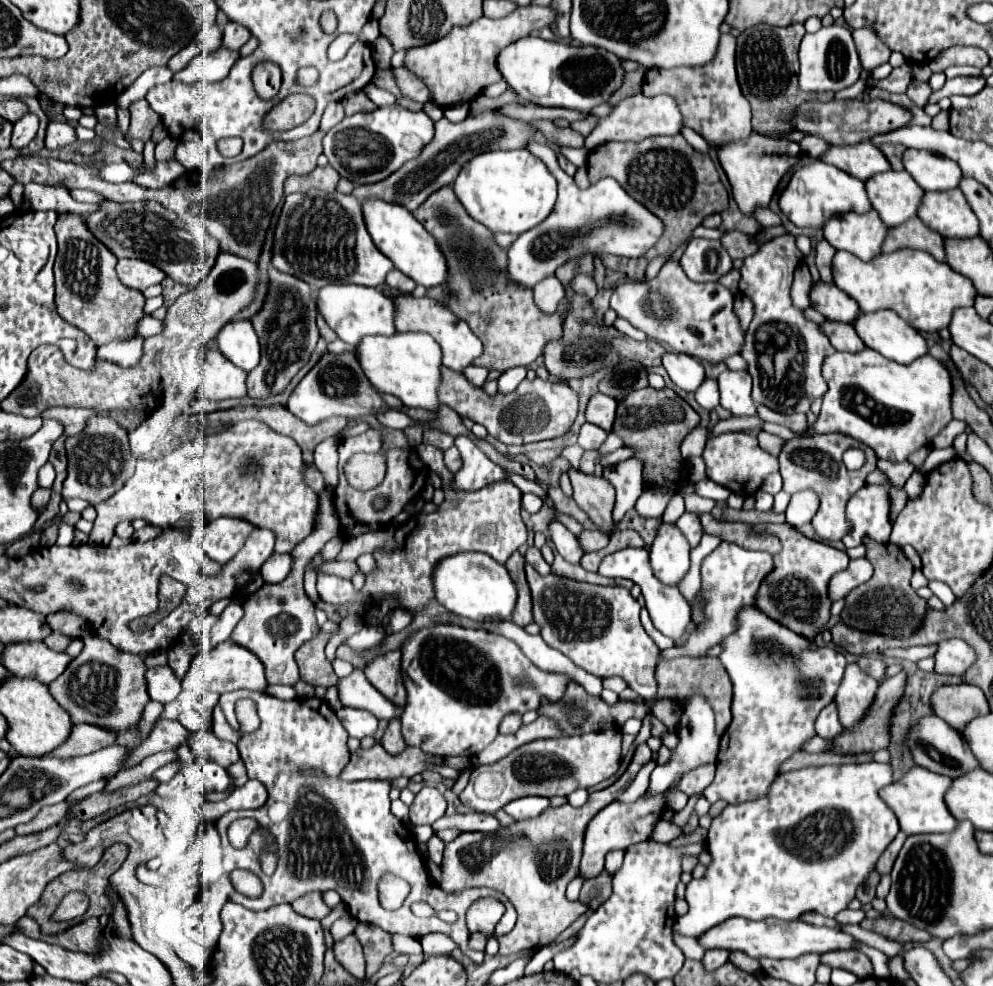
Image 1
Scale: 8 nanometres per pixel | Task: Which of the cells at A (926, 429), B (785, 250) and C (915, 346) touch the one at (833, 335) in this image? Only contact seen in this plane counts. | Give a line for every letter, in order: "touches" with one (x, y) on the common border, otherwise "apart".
A: touches (850, 351)
B: touches (827, 338)
C: touches (857, 334)

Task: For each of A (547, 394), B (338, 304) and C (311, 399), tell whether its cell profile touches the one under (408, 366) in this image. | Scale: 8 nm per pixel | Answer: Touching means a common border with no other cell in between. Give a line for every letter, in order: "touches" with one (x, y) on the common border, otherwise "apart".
A: touches (438, 385)
B: touches (375, 334)
C: touches (365, 374)

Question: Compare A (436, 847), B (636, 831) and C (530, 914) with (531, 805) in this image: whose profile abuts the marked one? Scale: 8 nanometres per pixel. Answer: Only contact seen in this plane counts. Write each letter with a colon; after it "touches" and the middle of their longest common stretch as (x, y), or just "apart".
A: apart
B: apart
C: touches (532, 817)

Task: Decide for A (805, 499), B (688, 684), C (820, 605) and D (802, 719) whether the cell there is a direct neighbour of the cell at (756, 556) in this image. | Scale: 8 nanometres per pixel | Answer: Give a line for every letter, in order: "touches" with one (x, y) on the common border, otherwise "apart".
A: apart
B: touches (680, 657)
C: touches (764, 579)
D: touches (738, 622)

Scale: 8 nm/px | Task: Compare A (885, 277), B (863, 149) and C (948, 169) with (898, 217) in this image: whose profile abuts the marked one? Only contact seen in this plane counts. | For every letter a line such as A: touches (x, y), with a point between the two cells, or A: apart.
A: apart
B: touches (878, 173)
C: touches (913, 179)

